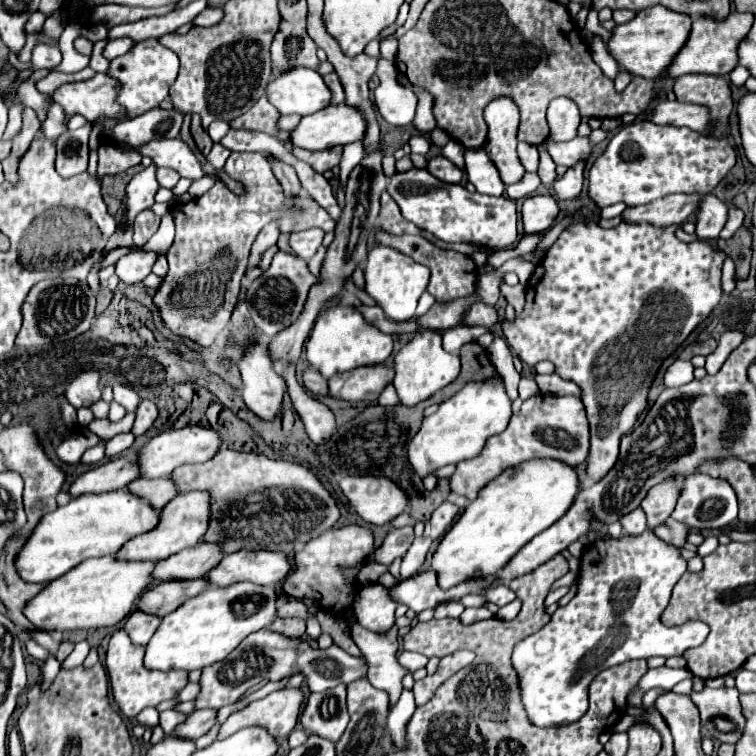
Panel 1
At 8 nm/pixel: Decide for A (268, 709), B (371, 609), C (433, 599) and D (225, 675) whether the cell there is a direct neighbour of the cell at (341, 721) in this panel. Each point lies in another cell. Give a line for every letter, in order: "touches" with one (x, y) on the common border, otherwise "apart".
A: touches (302, 706)
B: apart
C: apart
D: touches (328, 689)

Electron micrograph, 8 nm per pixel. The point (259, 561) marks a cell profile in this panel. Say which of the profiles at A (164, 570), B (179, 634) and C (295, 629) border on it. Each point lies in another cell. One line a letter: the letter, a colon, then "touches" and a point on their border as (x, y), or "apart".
A: touches (215, 566)
B: touches (245, 580)
C: apart

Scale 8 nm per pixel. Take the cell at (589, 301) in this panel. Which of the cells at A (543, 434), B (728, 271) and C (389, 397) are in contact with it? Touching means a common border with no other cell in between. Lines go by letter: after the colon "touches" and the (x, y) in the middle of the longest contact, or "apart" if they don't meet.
A: touches (588, 427)
B: touches (720, 276)
C: apart

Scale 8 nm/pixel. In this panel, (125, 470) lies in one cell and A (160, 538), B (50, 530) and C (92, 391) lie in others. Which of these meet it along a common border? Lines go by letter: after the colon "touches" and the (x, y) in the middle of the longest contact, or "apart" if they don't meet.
A: apart
B: touches (98, 492)
C: apart

